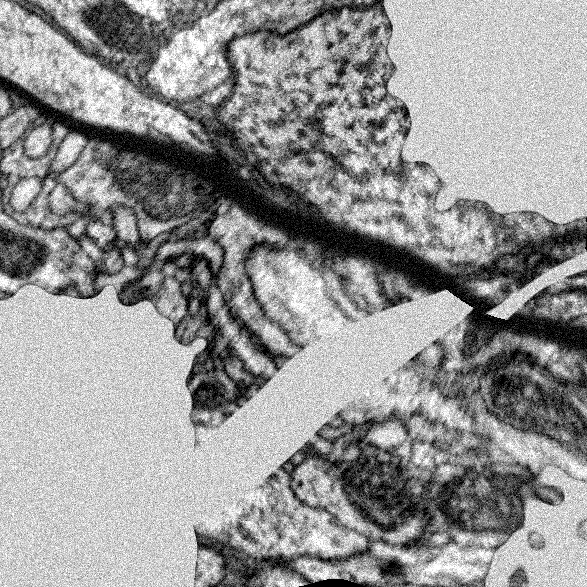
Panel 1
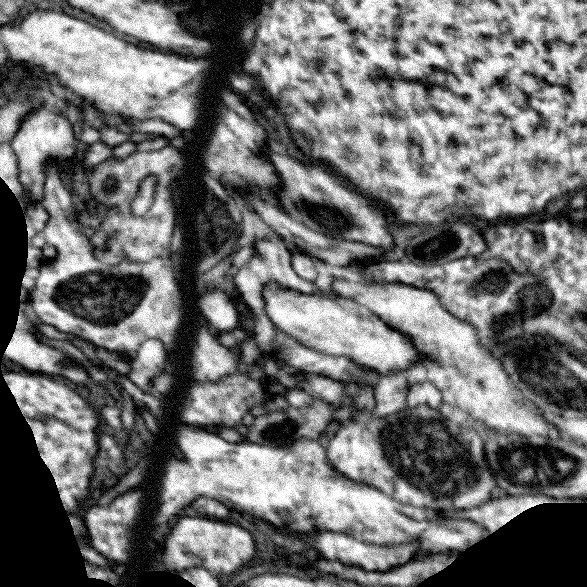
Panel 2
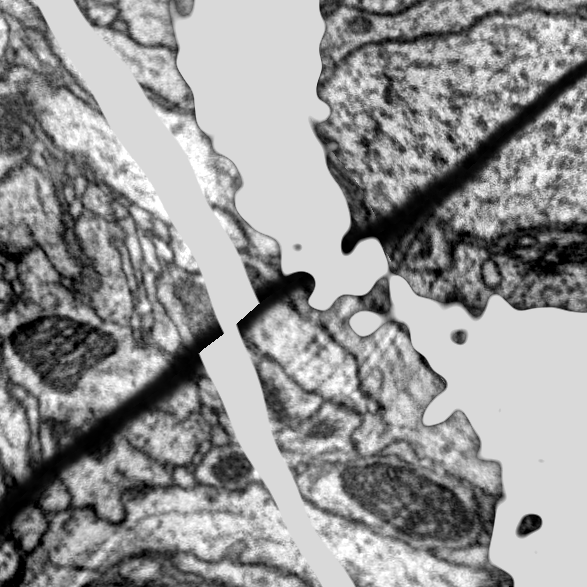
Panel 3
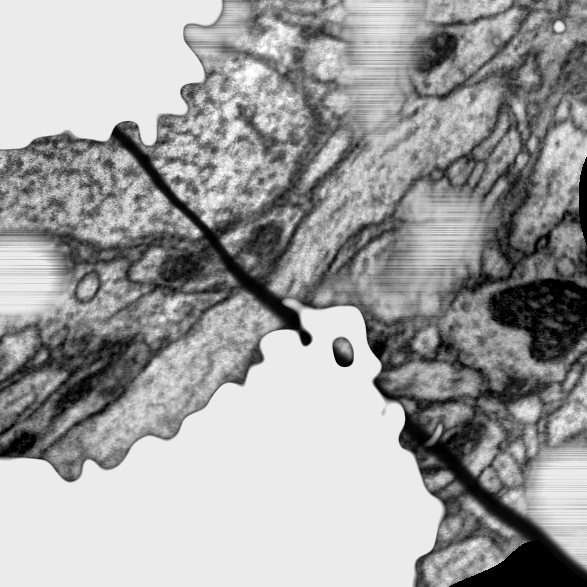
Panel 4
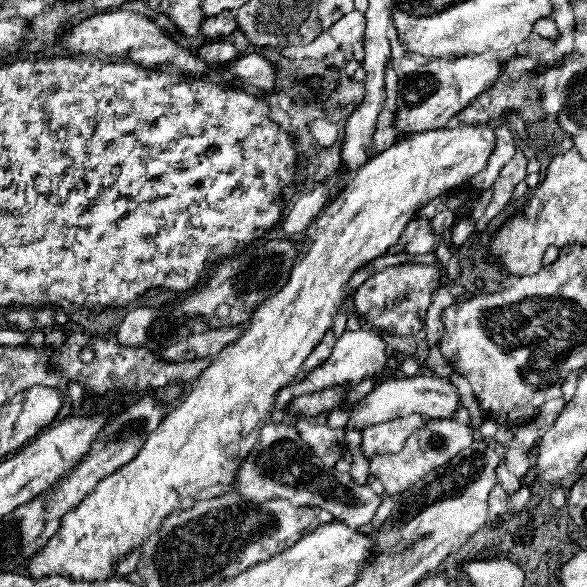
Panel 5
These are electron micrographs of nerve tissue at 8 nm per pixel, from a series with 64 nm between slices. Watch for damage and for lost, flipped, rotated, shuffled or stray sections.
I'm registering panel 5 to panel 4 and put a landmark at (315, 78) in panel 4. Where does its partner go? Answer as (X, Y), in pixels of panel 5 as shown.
(304, 108)

